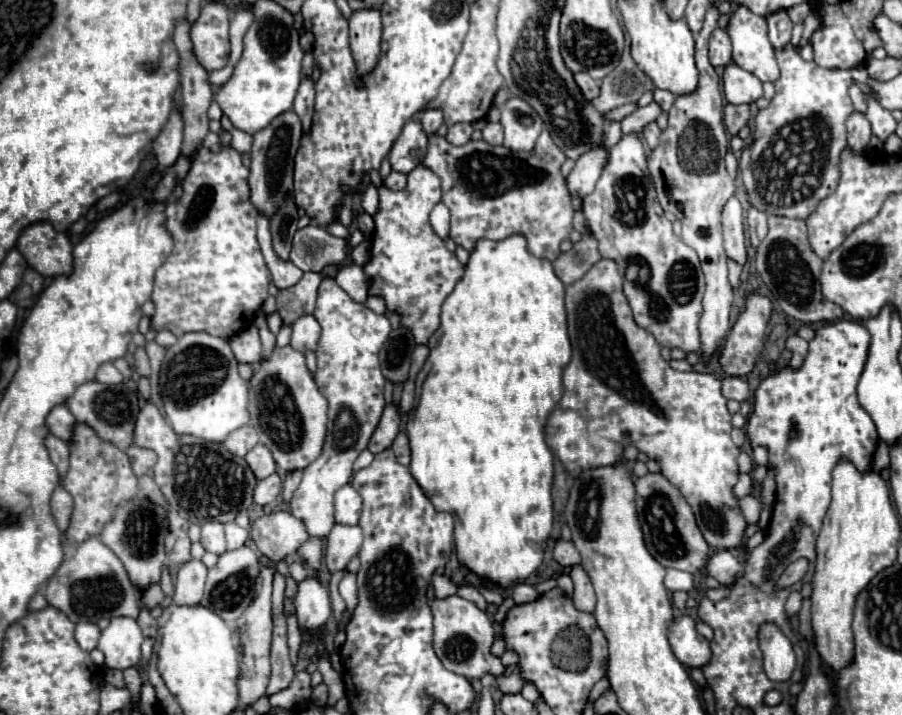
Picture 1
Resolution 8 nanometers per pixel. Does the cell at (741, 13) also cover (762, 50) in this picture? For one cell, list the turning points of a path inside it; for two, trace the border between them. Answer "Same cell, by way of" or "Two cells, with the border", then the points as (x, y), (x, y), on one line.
Same cell, by way of (735, 20), (754, 38)

